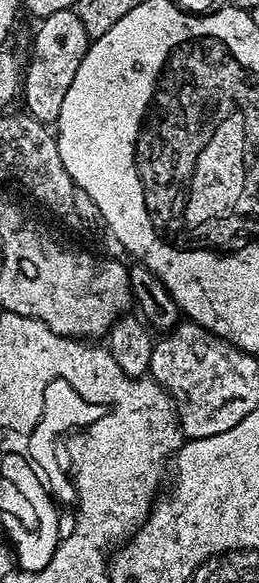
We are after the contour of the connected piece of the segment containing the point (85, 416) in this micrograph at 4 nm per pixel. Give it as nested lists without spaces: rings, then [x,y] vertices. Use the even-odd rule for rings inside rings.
[[[52,381],[43,395],[41,418],[37,420],[36,427],[33,428],[32,433],[28,434],[27,437],[27,441],[29,441],[27,456],[37,472],[41,474],[49,492],[53,494],[54,498],[62,506],[72,506],[76,502],[77,492],[73,486],[73,478],[67,472],[62,458],[61,461],[57,458],[57,440],[61,436],[64,438],[66,435],[72,434],[74,431],[81,431],[77,429],[83,428],[84,425],[95,424],[100,415],[102,418],[102,406],[87,400],[66,381]]]

